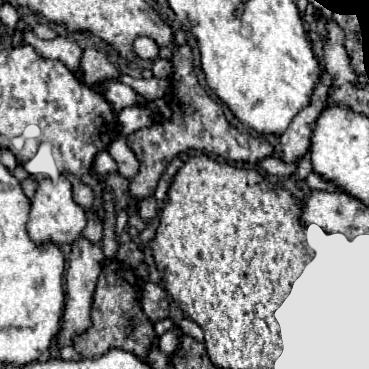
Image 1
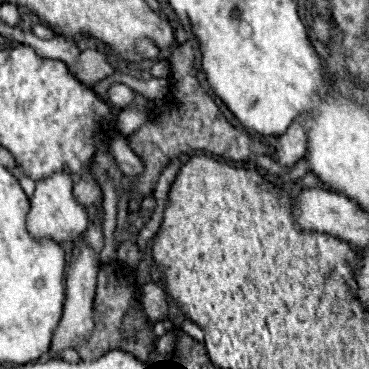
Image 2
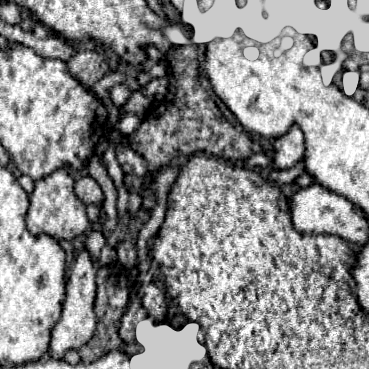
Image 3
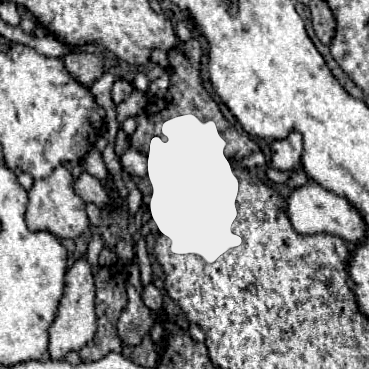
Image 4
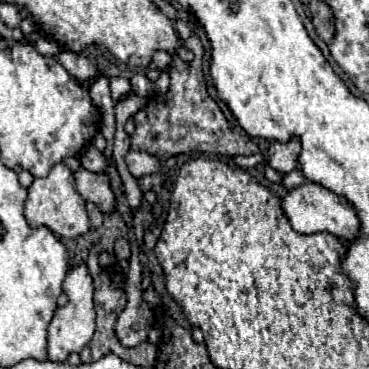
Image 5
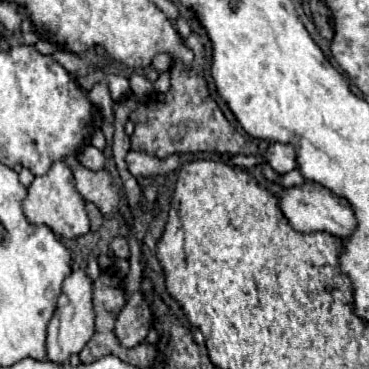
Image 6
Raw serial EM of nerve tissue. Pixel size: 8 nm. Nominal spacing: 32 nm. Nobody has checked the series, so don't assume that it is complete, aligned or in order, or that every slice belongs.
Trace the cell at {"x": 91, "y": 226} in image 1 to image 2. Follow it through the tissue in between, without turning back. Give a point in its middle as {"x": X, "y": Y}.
{"x": 94, "y": 237}

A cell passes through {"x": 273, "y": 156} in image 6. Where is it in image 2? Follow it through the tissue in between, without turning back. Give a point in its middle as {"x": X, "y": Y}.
{"x": 293, "y": 145}

